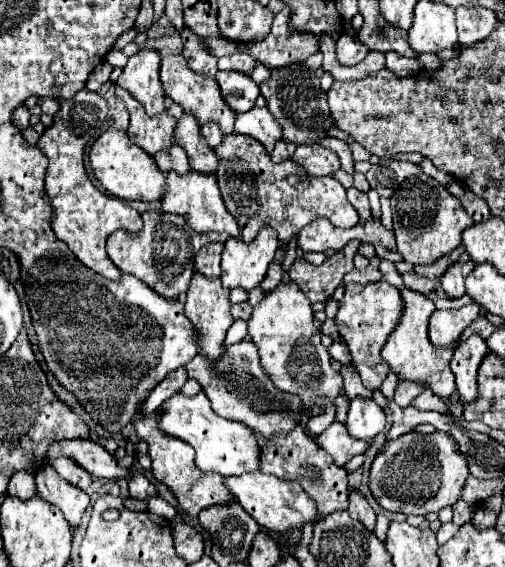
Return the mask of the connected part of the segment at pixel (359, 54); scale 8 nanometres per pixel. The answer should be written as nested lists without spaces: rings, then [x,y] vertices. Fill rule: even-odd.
[[[342,34],[340,40],[336,42],[336,56],[338,56],[338,62],[344,66],[354,66],[362,62],[368,52],[370,52],[368,46],[364,46],[362,42],[358,42],[356,36],[350,36],[350,34]]]

